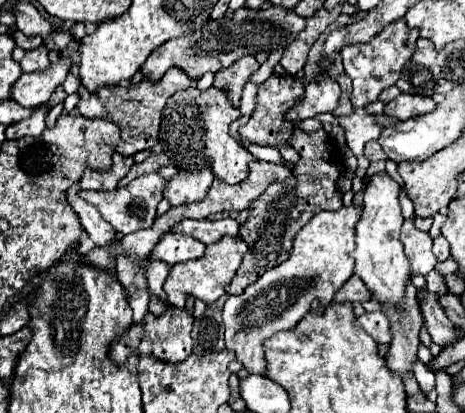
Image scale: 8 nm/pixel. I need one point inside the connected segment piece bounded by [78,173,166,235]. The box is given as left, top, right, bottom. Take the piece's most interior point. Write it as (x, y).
(133, 207)

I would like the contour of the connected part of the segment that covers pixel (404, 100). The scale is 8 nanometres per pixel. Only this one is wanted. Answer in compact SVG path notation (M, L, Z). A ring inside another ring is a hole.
M400 93L396 99L386 103L384 113L398 119L398 121L404 121L404 119L410 119L414 115L422 115L426 111L432 111L434 107L436 107L436 103L432 101L432 97Z

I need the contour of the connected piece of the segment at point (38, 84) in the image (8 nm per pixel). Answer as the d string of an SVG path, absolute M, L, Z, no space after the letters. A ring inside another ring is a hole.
M62 55L56 61L52 61L46 71L24 73L18 79L18 83L14 85L14 95L12 97L22 107L38 107L38 105L48 103L54 89L60 87L62 81L66 79L66 75L70 71L70 65L72 65L72 61Z

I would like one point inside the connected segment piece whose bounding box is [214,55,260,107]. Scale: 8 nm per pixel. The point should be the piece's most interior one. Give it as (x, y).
(231, 80)

